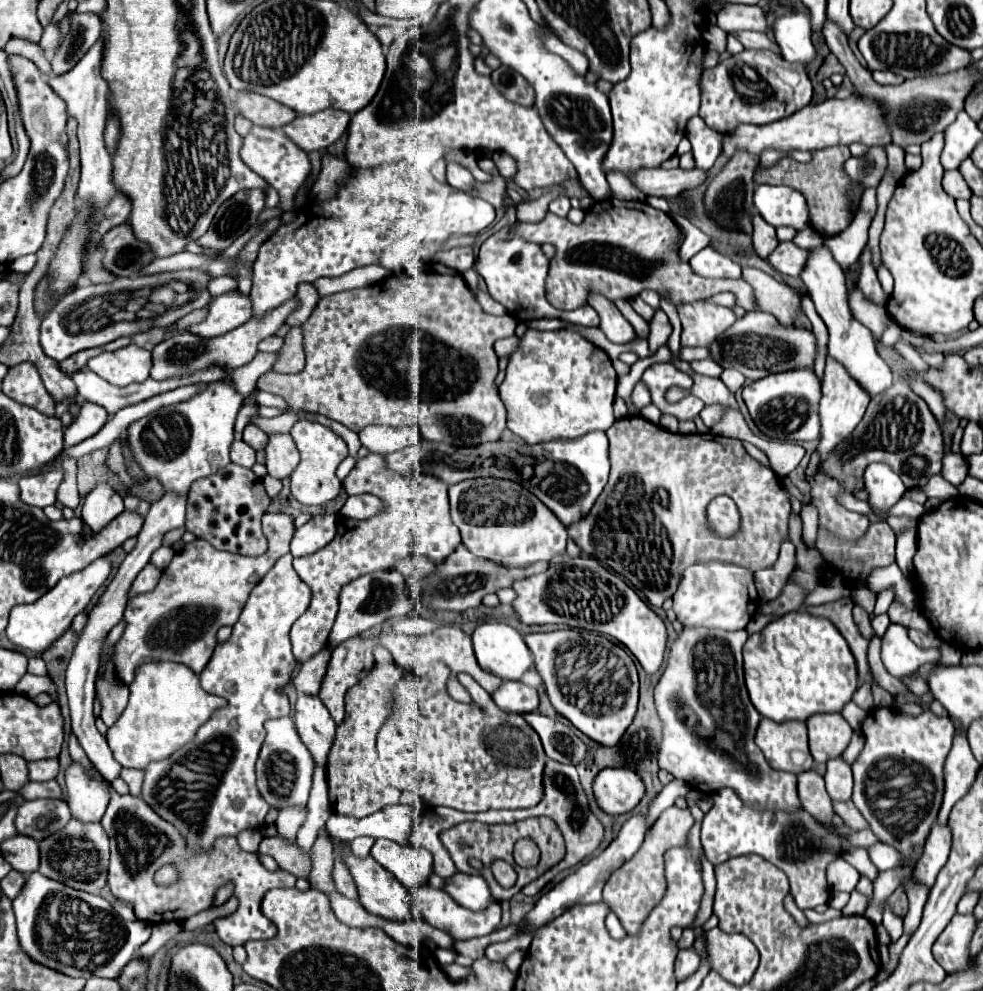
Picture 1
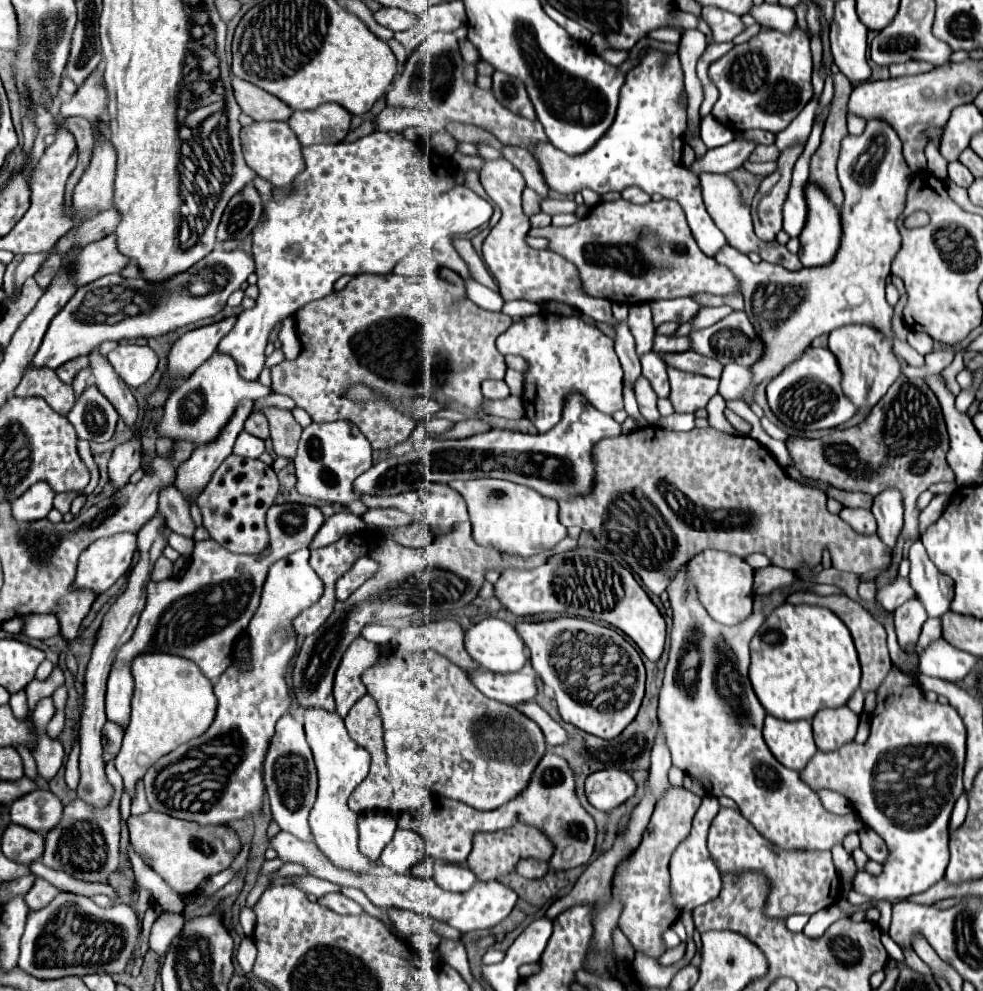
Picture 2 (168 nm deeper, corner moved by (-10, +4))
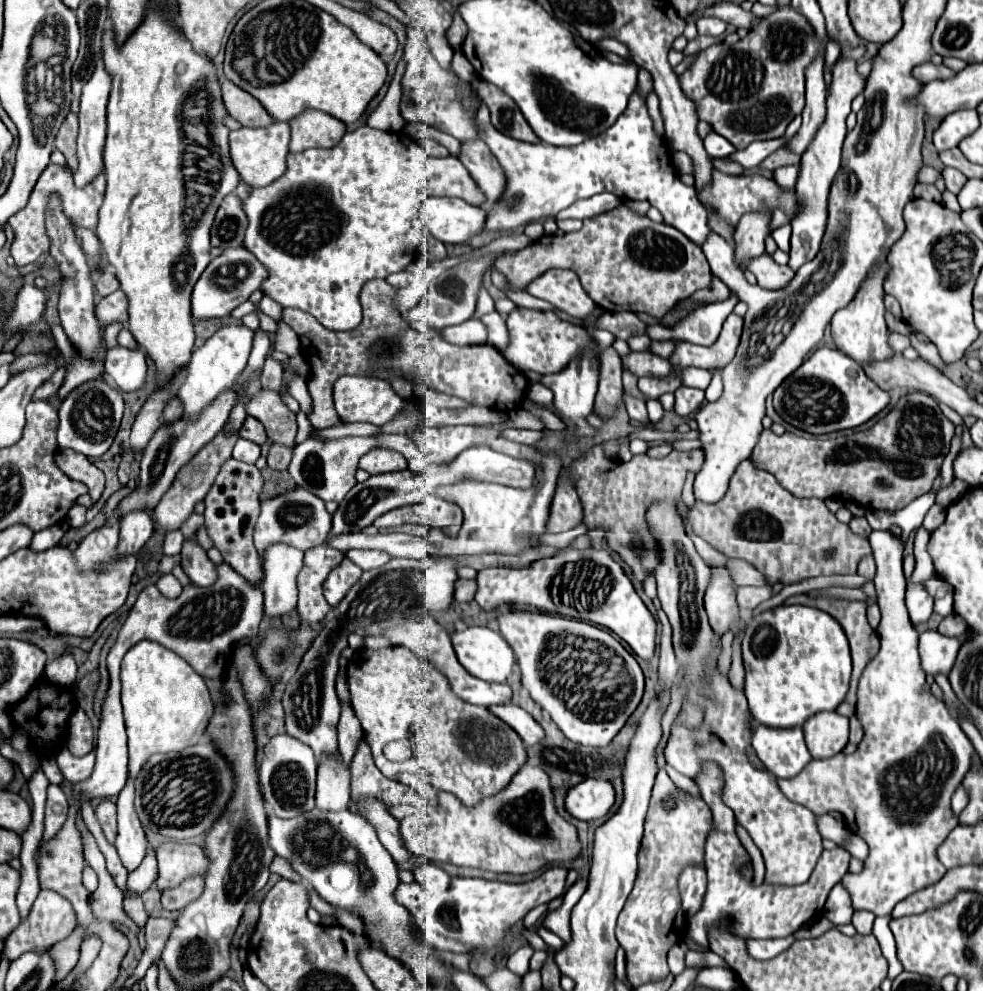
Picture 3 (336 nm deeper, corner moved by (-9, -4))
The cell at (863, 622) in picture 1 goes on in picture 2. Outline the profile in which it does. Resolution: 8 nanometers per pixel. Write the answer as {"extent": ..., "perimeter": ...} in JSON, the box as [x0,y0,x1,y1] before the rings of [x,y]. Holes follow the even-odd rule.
{"extent":[859,577,877,601],"perimeter":[[[873,577],[859,583],[859,595],[861,595],[863,599],[867,599],[867,601],[875,601],[875,589],[877,589],[877,587],[875,587],[875,579],[873,579]]]}

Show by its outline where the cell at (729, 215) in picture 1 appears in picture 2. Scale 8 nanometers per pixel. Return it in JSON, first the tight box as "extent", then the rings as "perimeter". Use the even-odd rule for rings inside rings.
{"extent":[749,145,779,163],"perimeter":[[[759,145],[759,147],[751,153],[749,161],[761,163],[761,161],[775,161],[777,157],[779,157],[779,149],[777,149],[775,145]]]}

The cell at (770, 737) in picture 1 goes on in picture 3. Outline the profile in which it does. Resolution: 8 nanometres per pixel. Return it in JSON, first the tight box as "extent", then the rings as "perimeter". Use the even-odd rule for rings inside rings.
{"extent":[752,725,812,779],"perimeter":[[[756,725],[752,747],[764,767],[780,779],[798,775],[812,761],[810,751],[804,743],[802,727],[774,729],[766,725]]]}

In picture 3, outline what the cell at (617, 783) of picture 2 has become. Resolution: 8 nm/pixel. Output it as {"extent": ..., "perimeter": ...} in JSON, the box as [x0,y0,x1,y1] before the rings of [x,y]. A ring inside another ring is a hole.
{"extent":[566,779,616,821],"perimeter":[[[586,779],[572,787],[566,797],[566,809],[572,817],[582,821],[594,821],[604,817],[616,801],[612,783],[602,779]]]}

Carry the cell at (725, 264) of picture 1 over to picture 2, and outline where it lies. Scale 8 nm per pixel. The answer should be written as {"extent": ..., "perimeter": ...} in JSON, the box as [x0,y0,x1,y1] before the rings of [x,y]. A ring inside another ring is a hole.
{"extent":[529,49,727,257],"perimeter":[[[649,49],[645,59],[627,73],[615,121],[591,151],[585,151],[583,155],[567,155],[545,141],[535,143],[529,151],[539,163],[549,191],[559,195],[575,195],[581,193],[583,187],[603,195],[635,185],[649,195],[659,193],[665,199],[675,199],[685,213],[699,249],[705,255],[715,257],[727,241],[705,211],[699,177],[689,175],[681,163],[683,131],[687,127],[687,111],[681,103],[683,99],[683,71],[679,55]]]}

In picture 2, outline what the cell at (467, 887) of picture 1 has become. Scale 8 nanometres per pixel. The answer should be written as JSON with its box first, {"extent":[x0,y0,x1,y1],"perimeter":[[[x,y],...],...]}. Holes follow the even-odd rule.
{"extent":[433,863,475,891],"perimeter":[[[439,863],[433,867],[433,881],[445,891],[467,891],[475,883],[475,873],[469,867],[455,863]]]}

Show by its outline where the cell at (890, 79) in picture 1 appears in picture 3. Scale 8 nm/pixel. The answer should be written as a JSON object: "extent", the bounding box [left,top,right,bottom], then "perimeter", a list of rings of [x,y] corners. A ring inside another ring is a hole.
{"extent":[912,63,954,83],"perimeter":[[[922,63],[922,65],[916,65],[912,69],[912,75],[922,81],[922,83],[930,83],[930,81],[936,81],[936,79],[950,79],[954,75],[952,69],[948,69],[946,65],[934,65],[934,63]]]}

